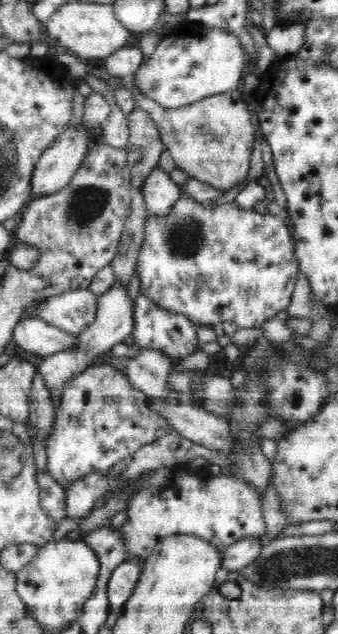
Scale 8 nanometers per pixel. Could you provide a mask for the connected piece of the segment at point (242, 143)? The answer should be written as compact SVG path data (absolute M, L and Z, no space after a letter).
M60 51L54 60L64 66L68 77L75 82L82 79L93 87L98 87L102 92L106 90L114 93L117 86L128 88L134 94L137 108L149 112L151 119L155 121L163 144L171 152L176 167L187 173L189 177L198 178L213 188L227 191L247 179L250 166L249 156L253 152L256 130L252 121L252 110L248 109L241 94L241 88L225 94L213 94L209 98L203 98L183 108L167 109L155 100L139 93L137 82L133 82L130 77L123 79L111 77L109 80L97 81L89 72L89 67L81 63L79 57L66 51Z

